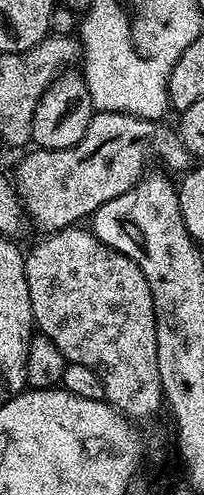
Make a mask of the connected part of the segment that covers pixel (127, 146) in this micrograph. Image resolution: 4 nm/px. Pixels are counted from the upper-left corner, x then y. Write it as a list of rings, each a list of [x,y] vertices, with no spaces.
[[[99,111],[90,119],[90,124],[88,129],[84,133],[84,137],[76,145],[72,145],[68,149],[60,149],[59,151],[43,151],[41,149],[31,150],[31,155],[26,155],[18,163],[18,179],[16,175],[16,190],[18,192],[19,199],[22,200],[22,208],[25,209],[29,222],[34,223],[36,226],[42,230],[42,233],[53,233],[56,231],[63,231],[65,227],[73,227],[75,225],[81,224],[83,221],[89,220],[93,216],[96,209],[100,209],[100,205],[104,205],[108,201],[112,201],[116,197],[120,197],[120,193],[128,193],[128,189],[132,189],[138,182],[141,181],[143,175],[147,174],[150,162],[163,163],[166,168],[171,172],[178,171],[177,173],[182,173],[187,170],[188,164],[186,164],[186,159],[188,160],[188,152],[185,145],[182,144],[181,138],[173,130],[170,131],[158,121],[151,121],[148,119],[138,119],[135,115],[125,115],[124,113],[112,113],[111,111]]]

